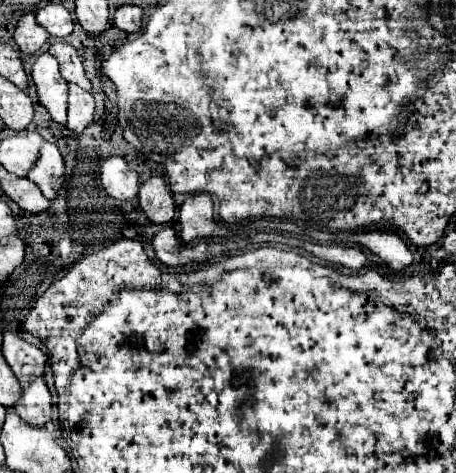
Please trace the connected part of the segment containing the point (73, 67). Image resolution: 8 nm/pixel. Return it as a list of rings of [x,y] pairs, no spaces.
[[[53,41],[49,47],[49,53],[53,57],[57,57],[57,61],[61,65],[61,75],[67,83],[75,83],[87,91],[91,89],[91,83],[83,71],[83,59],[79,57],[79,53],[73,45],[69,45],[65,41]]]

